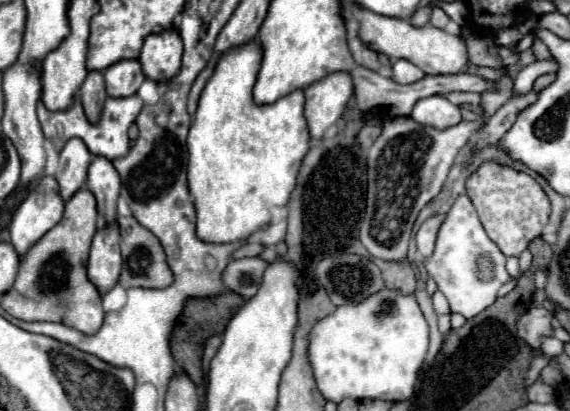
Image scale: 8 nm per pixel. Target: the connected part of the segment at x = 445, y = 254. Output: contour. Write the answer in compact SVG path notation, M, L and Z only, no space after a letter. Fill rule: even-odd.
M459 195L455 205L449 209L435 243L435 251L431 257L423 259L423 265L429 277L435 279L437 289L447 297L451 305L451 313L461 313L465 319L475 317L483 309L487 309L497 299L497 289L507 283L511 277L505 271L505 255L499 247L487 237L477 211L467 195ZM479 257L489 257L493 263L493 279L479 277Z

